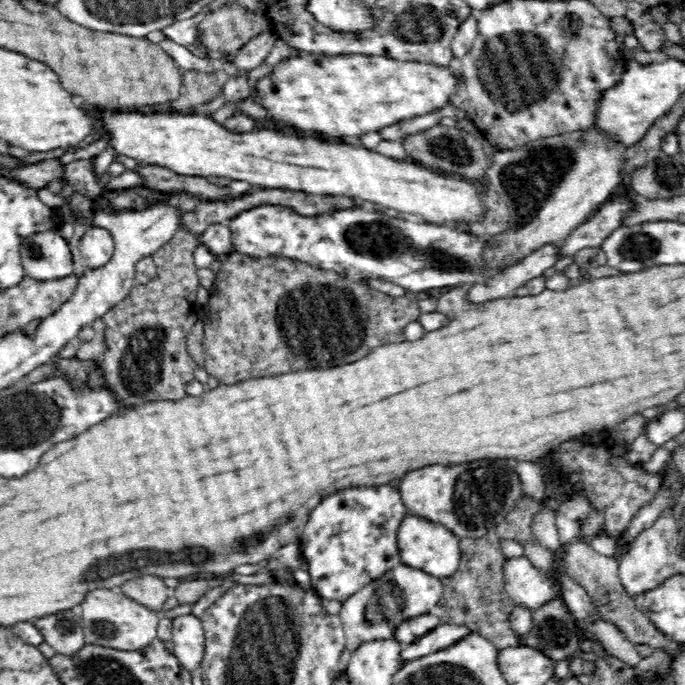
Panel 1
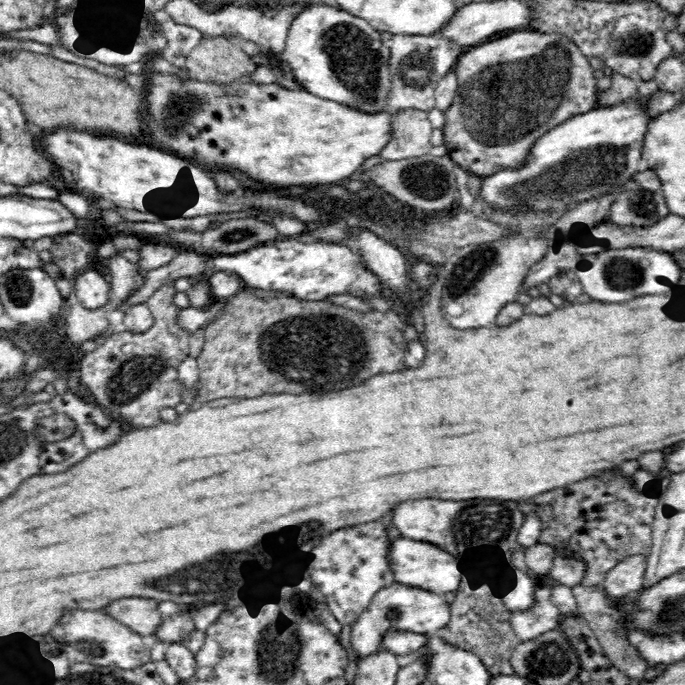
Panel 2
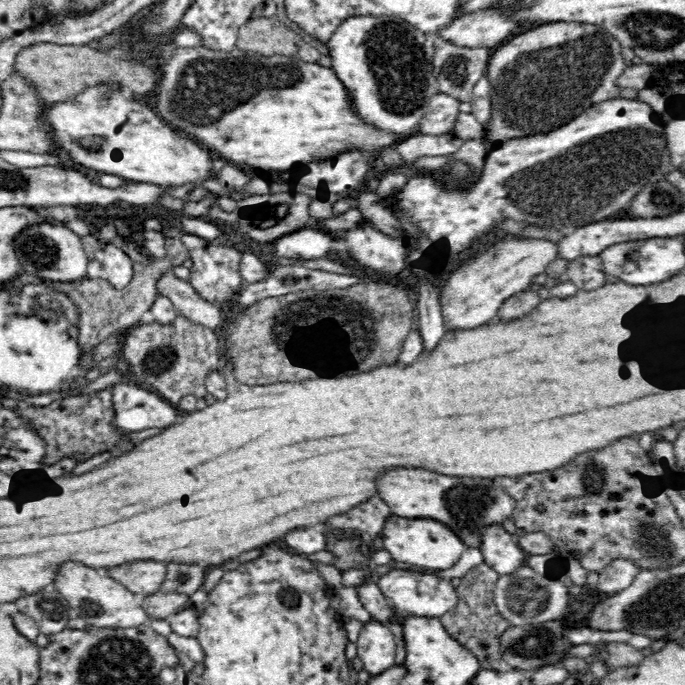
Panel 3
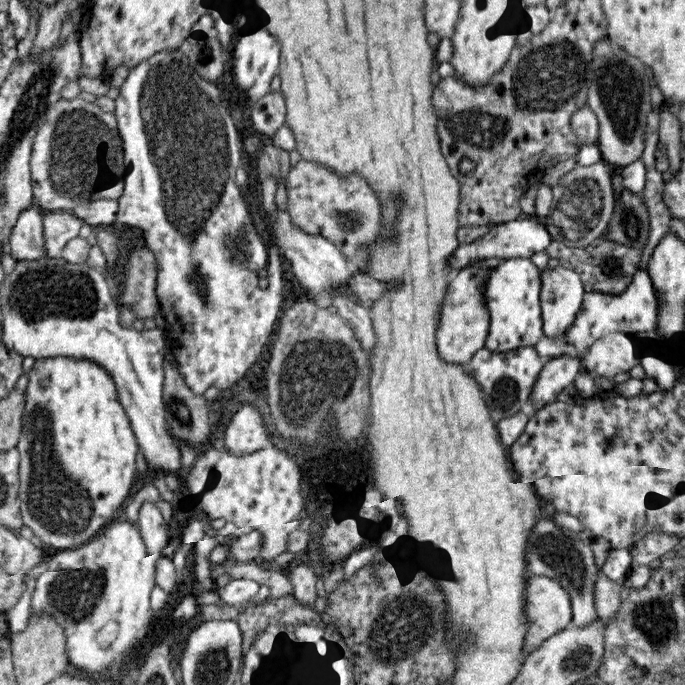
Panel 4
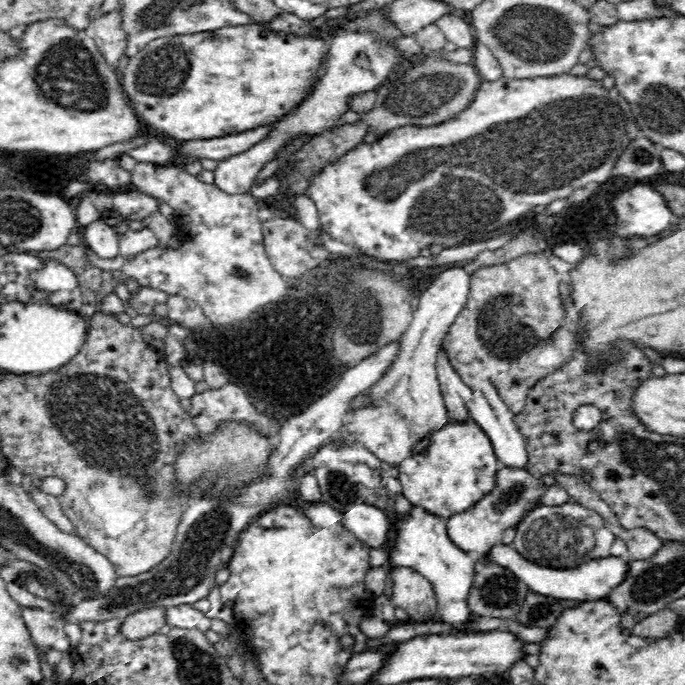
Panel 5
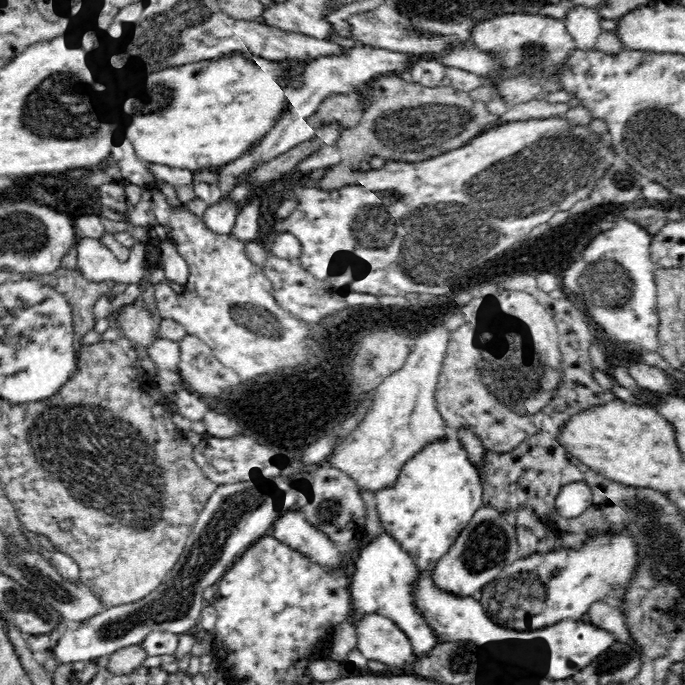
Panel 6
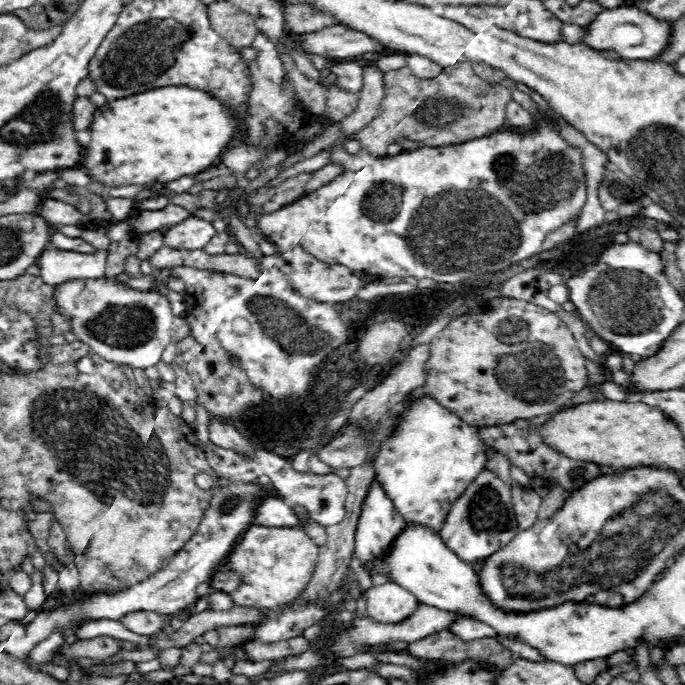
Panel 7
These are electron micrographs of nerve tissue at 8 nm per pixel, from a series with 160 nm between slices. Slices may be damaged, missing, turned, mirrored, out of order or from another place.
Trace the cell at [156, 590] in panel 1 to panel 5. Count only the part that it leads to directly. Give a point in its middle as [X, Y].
[110, 419]

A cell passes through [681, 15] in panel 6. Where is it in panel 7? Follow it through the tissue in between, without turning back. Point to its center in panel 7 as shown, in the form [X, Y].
[633, 34]

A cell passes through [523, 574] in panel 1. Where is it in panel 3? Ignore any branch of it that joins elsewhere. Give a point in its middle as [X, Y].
[500, 551]

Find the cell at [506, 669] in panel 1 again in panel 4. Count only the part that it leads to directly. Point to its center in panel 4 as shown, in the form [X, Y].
[671, 266]

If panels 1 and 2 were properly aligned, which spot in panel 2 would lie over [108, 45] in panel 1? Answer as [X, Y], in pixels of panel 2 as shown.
[86, 75]

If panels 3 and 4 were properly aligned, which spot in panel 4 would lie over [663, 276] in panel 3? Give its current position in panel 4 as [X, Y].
[273, 42]

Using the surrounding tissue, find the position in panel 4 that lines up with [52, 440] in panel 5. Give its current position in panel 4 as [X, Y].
[418, 677]

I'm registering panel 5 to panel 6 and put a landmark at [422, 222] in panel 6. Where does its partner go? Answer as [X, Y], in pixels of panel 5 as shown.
[438, 189]

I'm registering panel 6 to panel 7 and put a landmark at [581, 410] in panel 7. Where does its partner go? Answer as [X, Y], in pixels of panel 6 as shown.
[571, 414]

